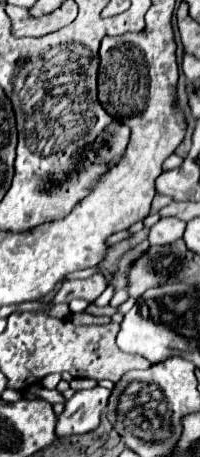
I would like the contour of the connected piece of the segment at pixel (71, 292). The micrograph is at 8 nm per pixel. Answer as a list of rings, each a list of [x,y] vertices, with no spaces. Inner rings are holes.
[[[97,272],[89,276],[87,279],[71,279],[64,280],[61,290],[55,294],[53,302],[71,302],[73,298],[85,298],[89,302],[93,302],[99,292],[103,292],[107,288],[107,278]]]

